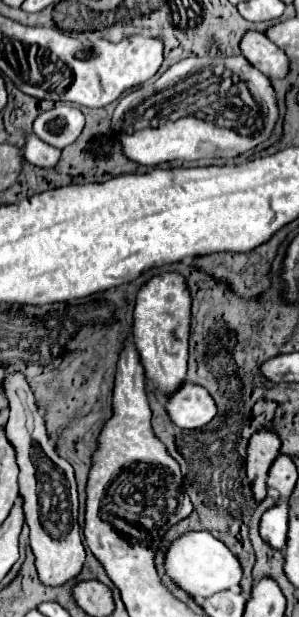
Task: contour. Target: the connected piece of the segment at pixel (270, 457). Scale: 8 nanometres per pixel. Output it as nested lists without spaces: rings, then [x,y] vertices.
[[[262,429],[262,433],[254,433],[248,451],[246,451],[246,475],[252,485],[254,501],[264,501],[266,497],[266,477],[268,469],[280,453],[280,439],[278,435],[270,433],[270,429]]]

